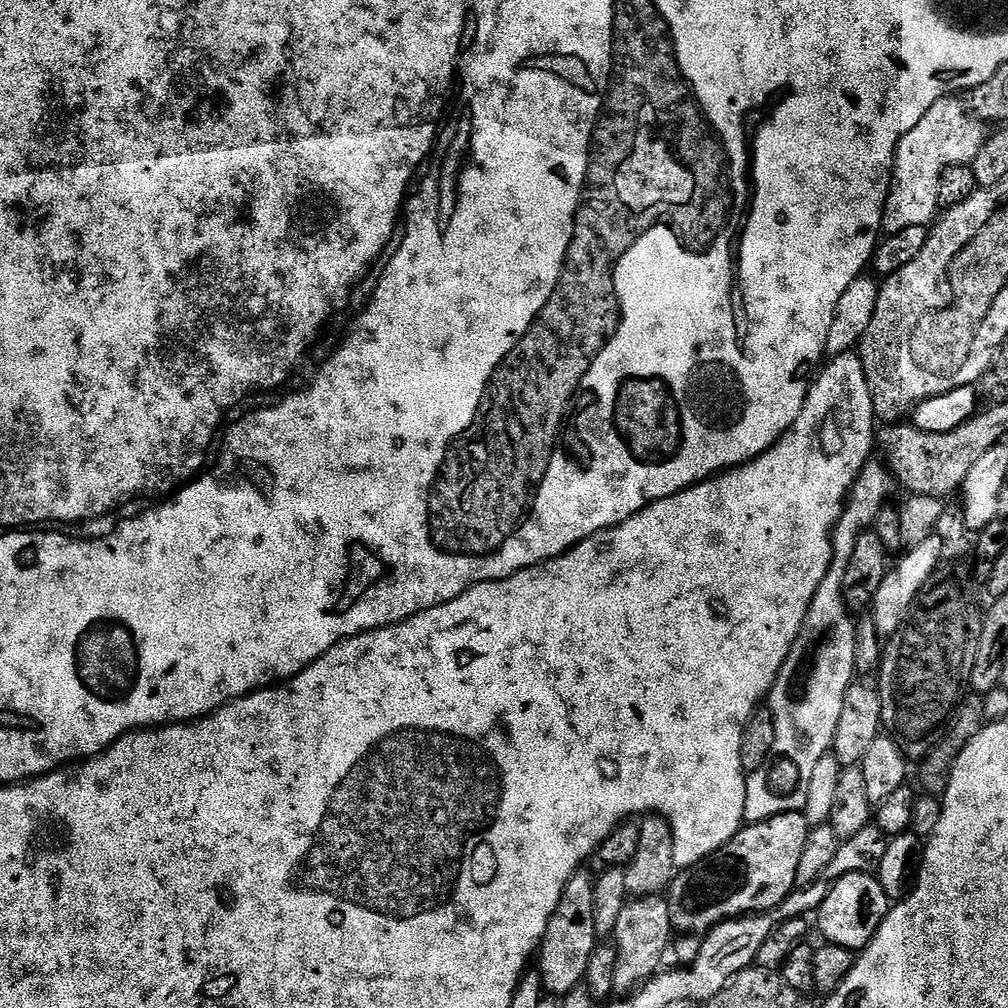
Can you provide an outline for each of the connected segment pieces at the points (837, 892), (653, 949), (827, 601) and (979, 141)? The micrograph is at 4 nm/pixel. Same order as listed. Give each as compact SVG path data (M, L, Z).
M851 872L829 887L814 919L827 943L848 948L856 954L867 948L868 943L876 937L876 931L882 926L889 911L890 901L879 879L866 872Z
M642 896L629 899L619 915L614 933L614 943L618 954L618 966L614 966L614 986L616 992L628 994L640 987L645 980L661 971L664 955L668 952L668 943L674 937L670 922L670 910L667 899L660 896Z
M879 459L868 461L860 472L856 485L848 494L844 512L836 527L832 529L832 565L822 578L822 586L818 586L818 594L810 602L810 610L804 619L804 628L796 643L792 645L792 652L786 658L778 678L774 682L770 693L770 707L774 717L774 746L771 757L765 767L747 773L746 806L744 818L748 824L757 824L769 820L772 816L787 812L803 812L806 806L806 794L810 794L810 778L818 762L832 752L834 734L838 730L838 718L842 714L842 702L846 698L846 690L851 686L857 675L855 666L856 625L853 617L844 620L844 613L850 610L848 604L840 608L840 600L845 597L845 589L840 582L840 572L846 574L847 562L854 552L855 543L859 536L873 527L873 520L881 507L889 503L894 480L887 467Z
M945 98L934 102L934 106L926 110L922 122L902 138L896 151L896 169L892 171L892 189L884 207L885 233L907 230L910 226L931 225L938 216L936 208L941 207L938 198L940 175L950 166L971 165L982 150L986 139L985 125L958 101Z

